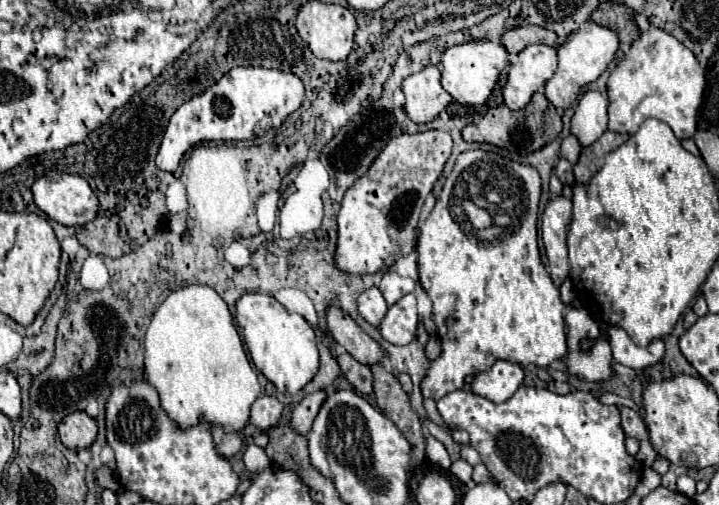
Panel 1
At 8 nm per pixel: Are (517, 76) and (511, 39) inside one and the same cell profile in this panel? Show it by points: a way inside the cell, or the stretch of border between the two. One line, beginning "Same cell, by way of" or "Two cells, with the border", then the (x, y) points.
Two cells, with the border (510, 60), (515, 58), (518, 55), (518, 52), (521, 52), (526, 46), (529, 46), (530, 44), (547, 44), (548, 46), (556, 47)

